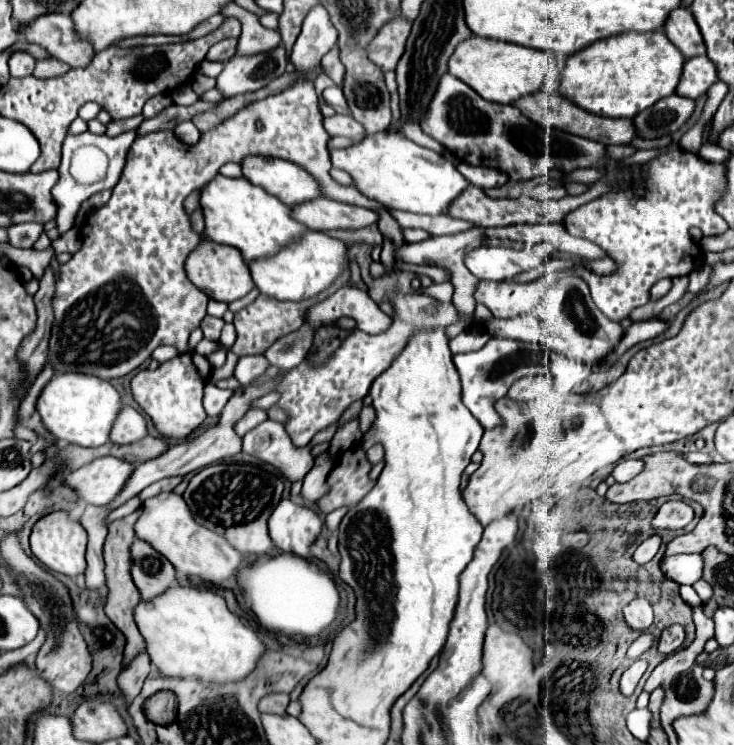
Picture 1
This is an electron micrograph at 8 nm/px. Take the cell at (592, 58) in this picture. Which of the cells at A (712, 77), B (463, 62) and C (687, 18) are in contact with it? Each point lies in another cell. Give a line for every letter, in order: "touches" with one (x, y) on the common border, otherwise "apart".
A: touches (680, 77)
B: touches (563, 70)
C: touches (674, 45)

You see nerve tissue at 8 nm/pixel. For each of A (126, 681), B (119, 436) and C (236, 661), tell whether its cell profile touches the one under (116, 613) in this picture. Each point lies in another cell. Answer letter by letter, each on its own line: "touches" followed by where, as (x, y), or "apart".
A: touches (134, 657)
B: apart
C: touches (137, 626)

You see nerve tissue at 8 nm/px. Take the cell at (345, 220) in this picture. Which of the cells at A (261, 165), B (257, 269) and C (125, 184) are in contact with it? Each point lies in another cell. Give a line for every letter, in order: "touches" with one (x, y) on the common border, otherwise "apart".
A: touches (309, 201)
B: touches (318, 231)
C: touches (350, 204)

